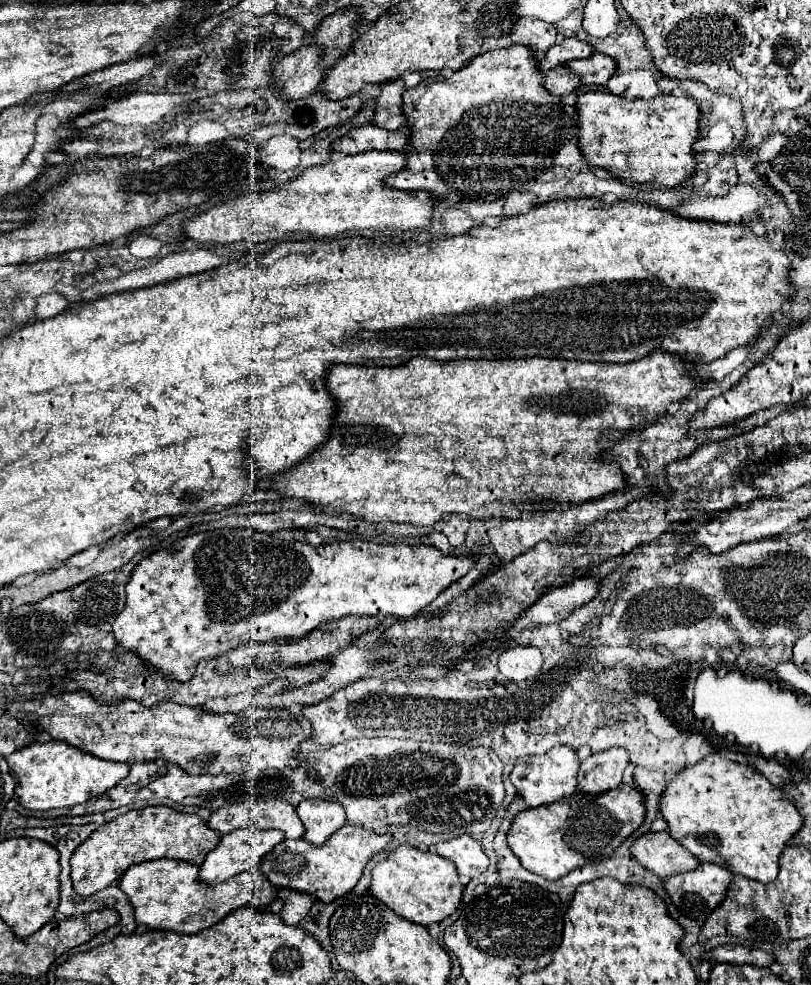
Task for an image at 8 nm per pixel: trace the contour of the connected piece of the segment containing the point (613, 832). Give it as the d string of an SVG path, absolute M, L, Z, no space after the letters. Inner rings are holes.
M629 785L599 795L575 795L551 805L521 811L507 833L507 843L521 865L549 881L557 881L577 867L609 857L643 821L643 797Z

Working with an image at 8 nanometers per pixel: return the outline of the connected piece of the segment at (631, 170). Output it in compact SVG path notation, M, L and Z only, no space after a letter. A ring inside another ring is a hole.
M591 91L577 97L579 107L579 149L587 157L587 163L613 171L613 175L625 183L651 183L661 189L681 187L695 175L695 167L701 155L693 153L695 139L699 139L701 113L691 95L657 95L653 99L627 99L609 91Z

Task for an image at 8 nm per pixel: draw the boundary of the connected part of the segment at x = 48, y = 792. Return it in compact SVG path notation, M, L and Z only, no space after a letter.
M45 741L21 747L15 753L7 755L7 761L17 781L15 795L19 797L23 807L33 811L47 811L55 807L73 807L79 803L87 803L89 799L99 797L107 789L115 787L129 773L127 763L97 759L89 753L71 747L65 741Z

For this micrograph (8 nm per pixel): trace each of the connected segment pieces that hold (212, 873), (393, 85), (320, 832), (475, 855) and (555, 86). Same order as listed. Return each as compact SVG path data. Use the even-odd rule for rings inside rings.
M245 827L245 829L231 831L227 835L223 835L219 845L205 857L203 865L199 867L199 877L201 877L201 881L205 881L209 885L223 883L241 871L258 866L263 855L269 853L277 843L281 843L281 839L283 839L283 833L277 829L275 831L261 831L255 827Z
M401 77L381 87L381 95L377 99L377 109L375 109L375 119L373 119L375 125L389 131L407 129L407 119L401 109L403 93L405 93L405 83Z
M305 799L297 805L297 815L307 829L305 839L313 845L323 845L337 829L347 823L345 809L337 801Z
M467 833L459 835L455 839L437 843L437 853L441 857L453 861L459 875L467 875L471 879L479 877L489 865L489 859L483 853L483 847Z
M559 65L557 69L547 71L545 87L559 97L567 97L581 87L581 77L577 73L573 73L567 65Z

